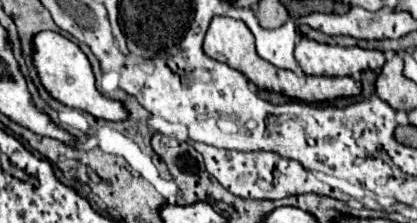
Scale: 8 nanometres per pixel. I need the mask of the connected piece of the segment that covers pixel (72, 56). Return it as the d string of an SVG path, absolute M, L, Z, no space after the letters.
M40 31L32 37L32 45L34 45L32 63L36 67L42 87L50 93L50 97L54 97L56 101L60 101L66 107L82 109L98 119L122 121L126 117L126 109L122 107L120 101L112 101L96 91L90 63L76 43L72 43L70 39L62 37L60 33L54 33L54 31Z

